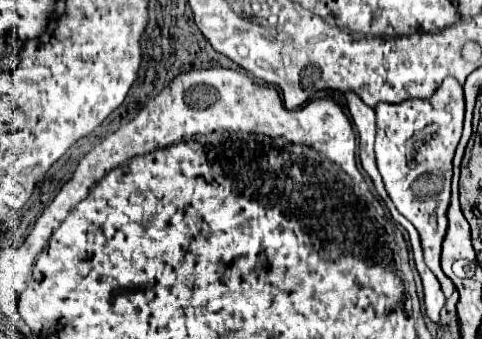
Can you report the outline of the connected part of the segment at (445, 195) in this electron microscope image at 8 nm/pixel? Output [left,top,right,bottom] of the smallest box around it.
[376,77,464,295]

